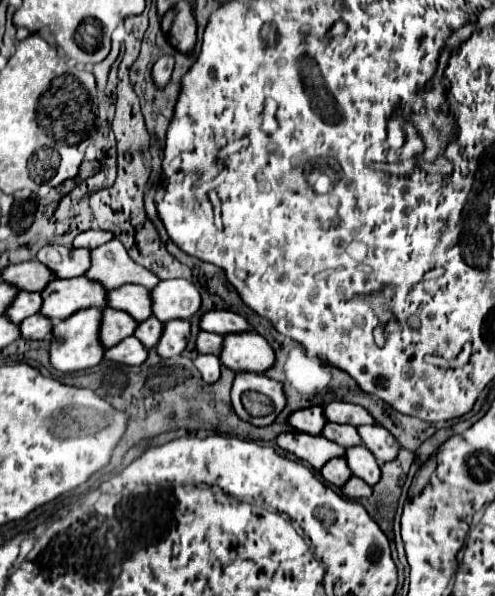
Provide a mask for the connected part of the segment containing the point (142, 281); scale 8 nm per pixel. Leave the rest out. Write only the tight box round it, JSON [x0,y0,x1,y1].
[84,238,160,290]

